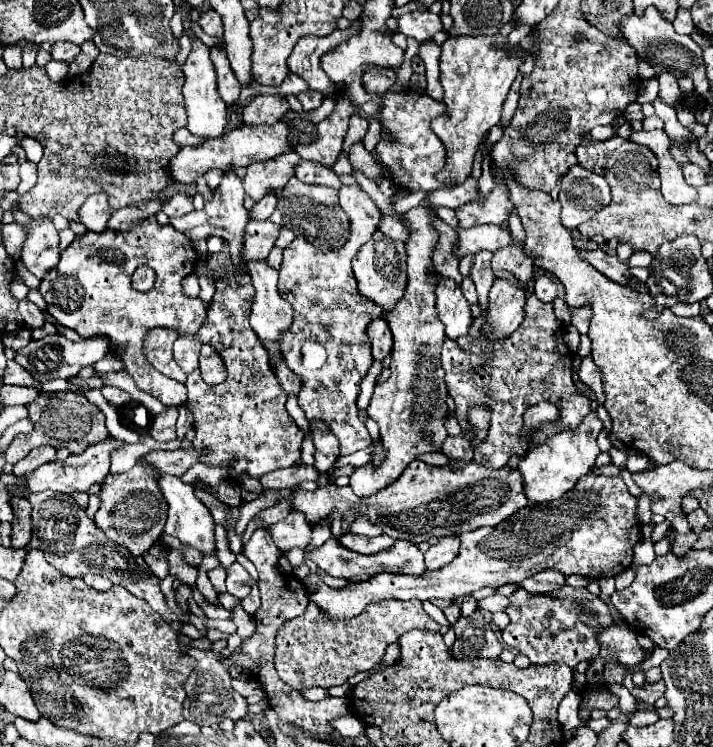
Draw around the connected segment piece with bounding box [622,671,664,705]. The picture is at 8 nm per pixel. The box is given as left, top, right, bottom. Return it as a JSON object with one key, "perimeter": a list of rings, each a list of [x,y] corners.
{"perimeter":[[[629,671],[622,684],[626,687],[634,697],[646,701],[648,705],[654,705],[655,702],[664,694],[664,683],[658,681],[658,683],[645,683],[642,687],[636,687],[632,681],[633,672]]]}

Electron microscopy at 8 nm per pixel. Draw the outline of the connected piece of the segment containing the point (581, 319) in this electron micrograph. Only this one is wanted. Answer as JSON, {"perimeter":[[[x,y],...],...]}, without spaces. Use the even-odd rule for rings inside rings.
{"perimeter":[[[590,305],[572,309],[572,325],[574,325],[582,335],[588,331],[590,319],[592,319],[592,309],[590,309]]]}

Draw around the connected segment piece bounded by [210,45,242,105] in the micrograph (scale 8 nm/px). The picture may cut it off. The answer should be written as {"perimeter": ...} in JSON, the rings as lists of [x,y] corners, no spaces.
{"perimeter":[[[214,45],[214,47],[210,49],[210,59],[212,59],[214,67],[216,67],[220,97],[222,97],[228,105],[236,103],[242,87],[240,87],[234,71],[230,69],[230,63],[228,63],[228,57],[224,55],[224,49],[222,49],[220,45]]]}

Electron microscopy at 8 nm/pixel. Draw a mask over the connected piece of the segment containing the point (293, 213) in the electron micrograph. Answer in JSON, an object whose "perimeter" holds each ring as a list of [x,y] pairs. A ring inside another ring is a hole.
{"perimeter":[[[292,177],[286,187],[280,191],[278,209],[284,219],[284,227],[294,231],[298,237],[310,241],[316,249],[340,249],[348,239],[348,217],[338,205],[338,189],[308,185]]]}

